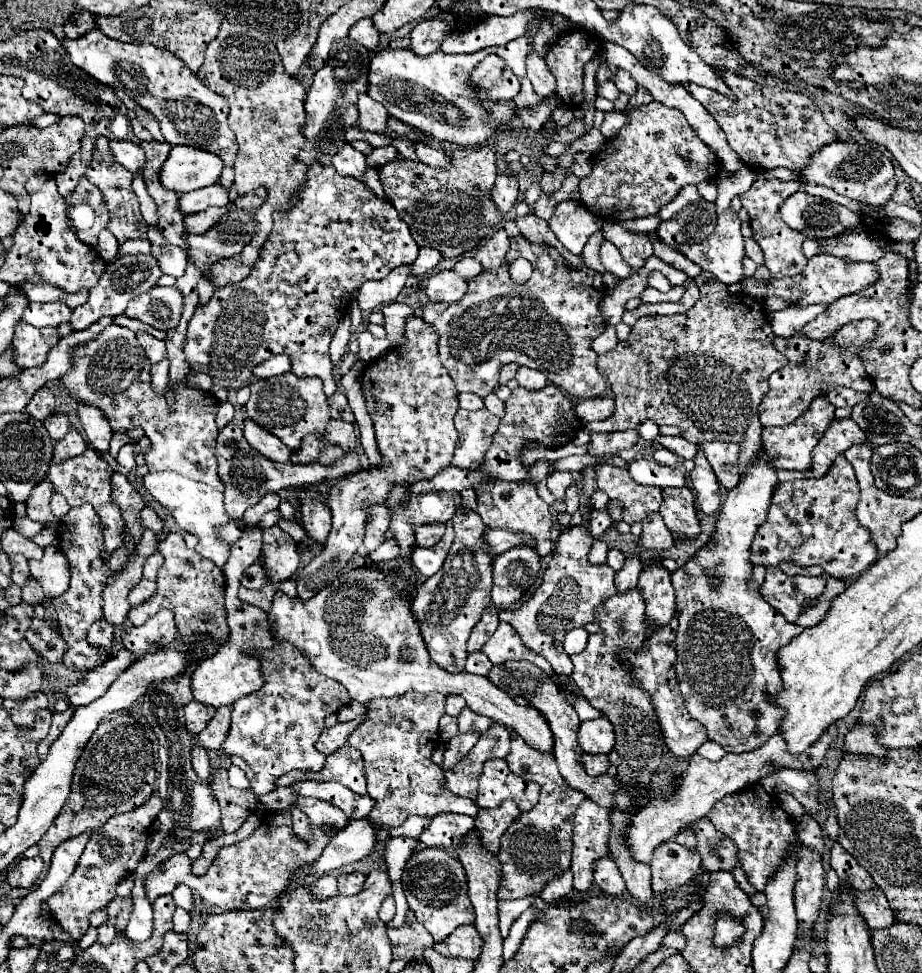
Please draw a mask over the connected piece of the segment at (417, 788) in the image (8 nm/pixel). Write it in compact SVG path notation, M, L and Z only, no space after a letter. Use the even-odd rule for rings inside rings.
M407 692L407 694L397 696L397 698L379 698L379 700L371 700L371 702L369 702L369 712L367 712L367 714L369 714L367 720L351 734L349 744L351 744L353 748L357 748L357 750L361 752L361 756L363 756L363 760L365 760L367 794L375 800L375 808L369 812L369 818L371 818L373 822L381 824L383 830L387 830L387 834L389 834L389 828L401 826L411 814L417 814L417 816L435 816L435 814L441 814L441 812L455 812L455 814L467 814L467 816L473 816L473 818L479 814L479 806L477 806L473 800L453 796L449 790L439 788L439 776L443 774L443 770L441 770L441 766L437 766L437 764L431 760L431 754L433 754L433 750L437 748L437 744L439 744L439 718L445 714L445 696L443 696L443 694L419 694L419 692Z

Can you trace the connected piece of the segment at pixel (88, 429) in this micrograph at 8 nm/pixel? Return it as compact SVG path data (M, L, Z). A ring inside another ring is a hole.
M81 402L79 404L79 420L83 424L83 430L85 430L87 440L91 442L91 446L99 452L107 452L113 432L111 432L109 420L103 414L103 410Z

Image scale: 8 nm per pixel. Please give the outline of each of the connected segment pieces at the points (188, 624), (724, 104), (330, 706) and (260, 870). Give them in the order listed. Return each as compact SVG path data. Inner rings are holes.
M169 534L161 544L159 544L159 552L163 554L165 562L159 568L159 576L157 576L157 592L151 600L143 602L137 608L131 608L131 624L139 627L147 622L147 618L151 618L153 614L157 614L161 608L169 608L175 614L175 622L179 628L179 634L185 642L197 644L203 638L211 638L211 640L219 640L227 642L229 632L227 630L227 614L225 614L225 606L223 606L223 598L225 598L225 576L223 572L219 572L219 568L215 568L215 564L211 564L211 560L199 556L199 552L191 550L185 546L185 540L181 534ZM211 614L211 622L203 622L199 620L199 616Z
M731 72L721 74L725 84L735 92L737 100L727 100L717 92L707 88L691 86L689 92L705 104L715 122L725 130L729 146L739 154L739 158L751 170L767 170L767 168L789 168L799 170L807 164L809 156L825 144L837 140L837 132L825 122L823 112L815 106L815 102L799 92L787 92L779 88L759 86L747 78L741 78Z
M277 642L275 648L267 650L263 672L267 680L265 688L251 696L243 696L243 700L233 706L231 728L219 748L221 756L237 754L249 764L255 772L253 792L261 796L275 788L275 780L281 774L291 770L317 772L323 768L325 756L315 750L315 742L325 728L323 720L351 702L347 688L315 672L293 644Z
M297 798L297 806L309 816L313 824L313 838L311 840L299 840L293 834L291 828L291 814L289 810L277 810L271 814L247 840L241 840L233 846L221 848L217 854L217 860L209 866L205 876L195 876L191 872L191 860L183 858L183 854L175 854L169 860L161 862L147 878L147 898L153 902L161 894L171 894L177 884L187 884L191 890L195 890L207 904L215 906L219 912L229 910L257 910L273 906L283 892L295 882L293 876L299 872L299 868L311 866L319 860L323 848L331 842L331 838L347 828L349 818L333 804L319 800L319 798Z

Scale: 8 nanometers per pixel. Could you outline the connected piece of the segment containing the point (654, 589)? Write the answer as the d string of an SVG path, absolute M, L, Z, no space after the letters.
M651 562L639 576L639 588L645 594L647 616L655 620L655 626L667 624L675 614L675 590L669 578L669 570L661 562Z

